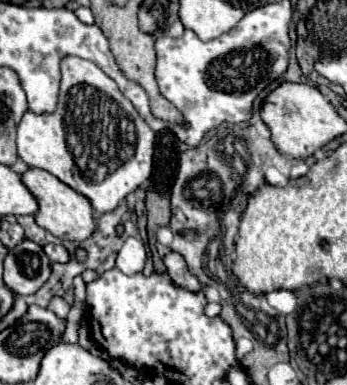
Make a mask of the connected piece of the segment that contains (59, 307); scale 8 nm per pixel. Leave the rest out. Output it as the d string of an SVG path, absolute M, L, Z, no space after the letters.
M54 297L54 299L50 301L48 309L50 309L50 311L54 311L62 321L66 321L66 315L68 315L68 311L70 311L68 303L66 303L62 297Z

